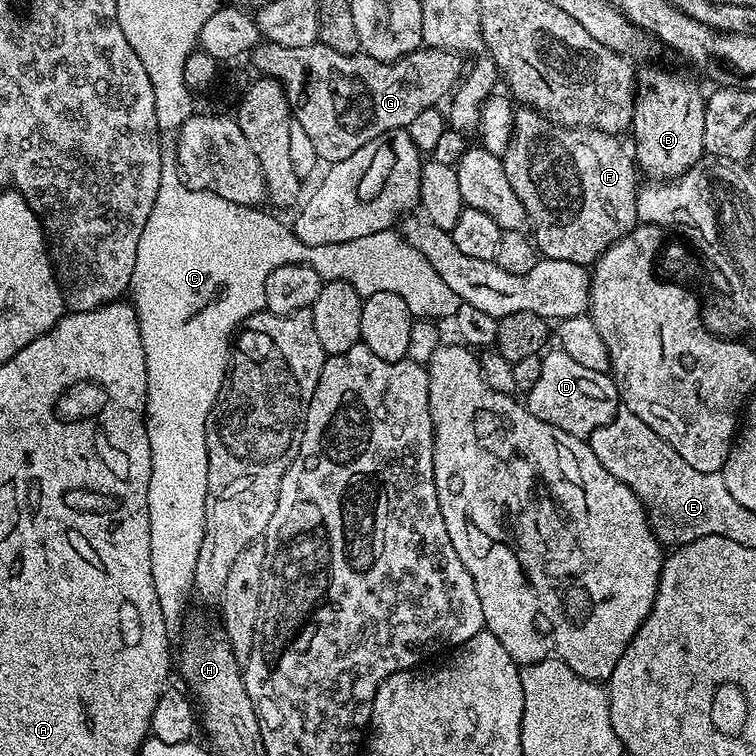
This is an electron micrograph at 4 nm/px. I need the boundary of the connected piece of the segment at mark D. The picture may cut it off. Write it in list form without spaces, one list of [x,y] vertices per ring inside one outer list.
[[[559,346],[545,351],[542,356],[542,374],[538,382],[526,393],[526,407],[534,418],[542,422],[552,424],[558,430],[566,430],[566,434],[574,434],[581,438],[587,438],[592,435],[598,426],[606,426],[616,417],[618,409],[621,407],[620,391],[616,389],[615,379],[608,372],[599,372],[598,370],[589,370],[588,367],[574,362],[570,354],[566,354]]]

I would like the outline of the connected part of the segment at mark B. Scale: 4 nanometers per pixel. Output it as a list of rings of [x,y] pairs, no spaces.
[[[640,68],[638,72],[638,91],[636,110],[632,115],[630,136],[636,139],[634,159],[639,171],[648,175],[652,182],[667,182],[681,176],[690,166],[694,166],[704,155],[702,130],[706,127],[704,113],[705,93],[700,93],[690,81],[676,72],[667,72],[664,68]]]

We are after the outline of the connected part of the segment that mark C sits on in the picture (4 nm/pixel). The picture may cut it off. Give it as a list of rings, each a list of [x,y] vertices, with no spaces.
[[[161,151],[160,161],[162,162],[162,174],[158,182],[158,198],[154,198],[154,210],[150,210],[150,218],[146,218],[146,226],[142,230],[142,238],[138,238],[138,258],[134,266],[132,275],[132,286],[130,289],[130,303],[136,310],[136,321],[142,334],[142,346],[146,354],[146,410],[144,411],[144,425],[146,434],[150,438],[150,486],[148,487],[148,509],[150,510],[150,574],[154,574],[154,591],[158,593],[158,606],[162,606],[162,618],[166,622],[166,630],[169,634],[176,634],[181,631],[180,619],[184,616],[184,611],[188,608],[188,595],[193,595],[194,589],[194,566],[198,563],[198,549],[202,546],[202,534],[206,530],[206,486],[208,485],[208,451],[206,450],[206,422],[214,402],[218,398],[218,390],[222,390],[224,375],[228,369],[228,358],[230,355],[230,345],[234,340],[234,333],[243,325],[246,318],[250,318],[256,312],[265,311],[264,295],[266,294],[266,278],[278,270],[278,266],[287,264],[308,264],[320,276],[320,279],[327,282],[329,280],[344,280],[354,290],[358,290],[361,298],[379,292],[393,292],[406,302],[406,306],[412,311],[413,317],[440,322],[443,316],[448,318],[455,317],[460,299],[446,286],[446,282],[438,276],[438,270],[426,260],[410,242],[404,240],[399,231],[389,230],[370,234],[366,238],[354,238],[350,242],[338,242],[337,244],[327,244],[326,246],[306,246],[293,234],[291,227],[287,223],[283,224],[280,220],[275,220],[268,212],[260,212],[259,207],[245,206],[226,202],[226,198],[218,198],[210,192],[195,192],[185,184],[180,176],[180,170],[176,167],[176,157],[171,151]]]

